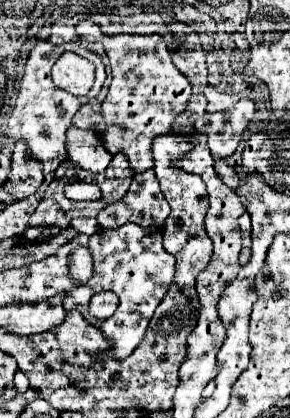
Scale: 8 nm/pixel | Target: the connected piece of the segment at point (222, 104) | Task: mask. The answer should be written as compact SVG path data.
M211 85L205 87L205 97L207 97L207 111L225 111L229 109L239 97L237 95L227 95L227 93L219 93L217 89L213 89Z

